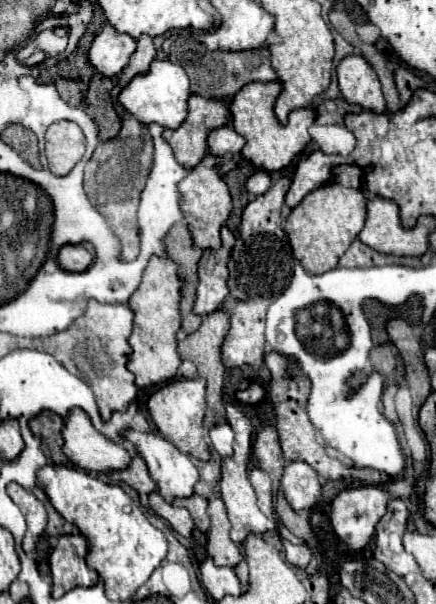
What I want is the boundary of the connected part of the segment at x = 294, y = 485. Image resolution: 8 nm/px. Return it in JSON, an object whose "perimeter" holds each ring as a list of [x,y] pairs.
{"perimeter":[[[293,461],[284,468],[280,480],[285,499],[295,511],[310,511],[319,501],[322,484],[317,471],[305,461]]]}

